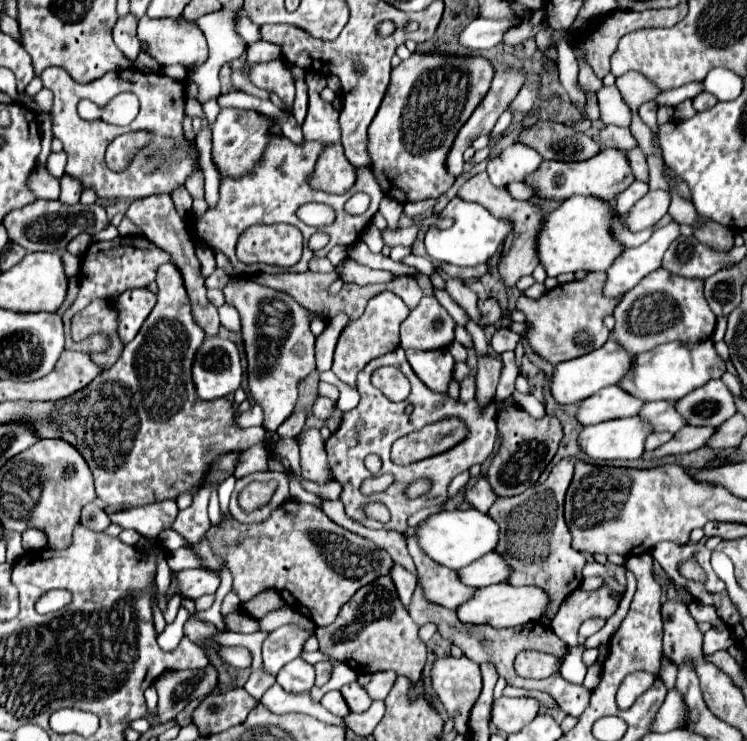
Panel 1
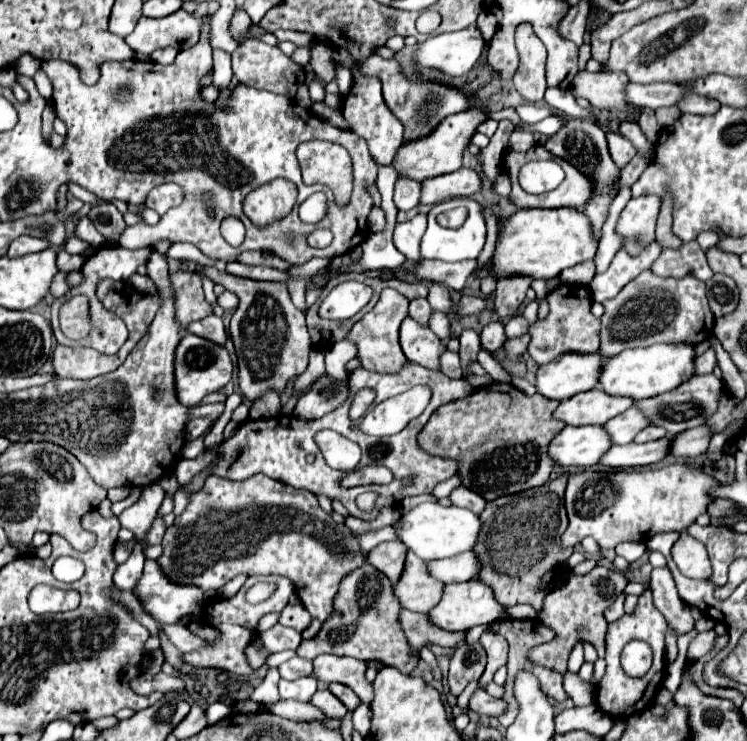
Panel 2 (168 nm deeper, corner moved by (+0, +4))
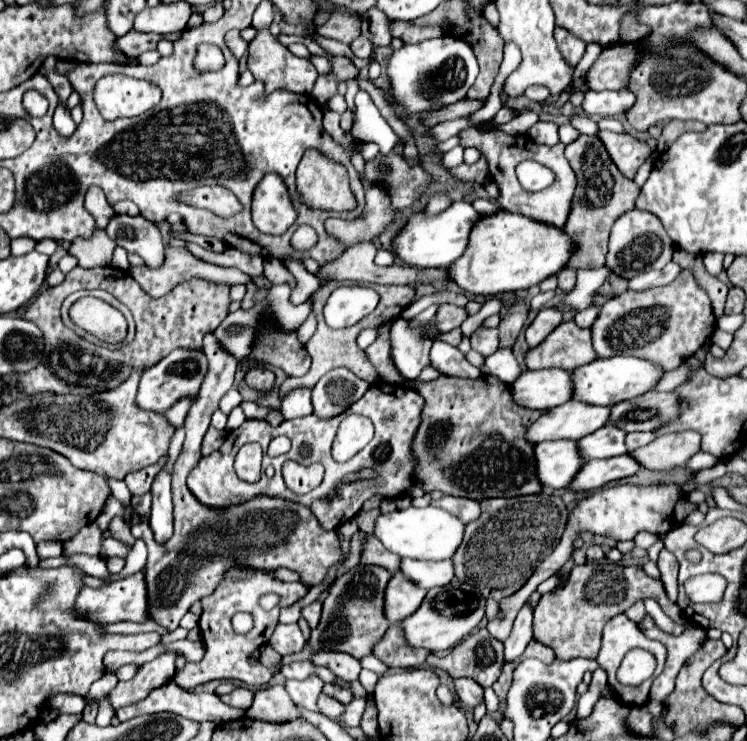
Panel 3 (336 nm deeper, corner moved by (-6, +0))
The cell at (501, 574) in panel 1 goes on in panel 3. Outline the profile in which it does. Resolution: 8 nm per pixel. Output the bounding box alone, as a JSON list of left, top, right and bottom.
[400,558,456,590]

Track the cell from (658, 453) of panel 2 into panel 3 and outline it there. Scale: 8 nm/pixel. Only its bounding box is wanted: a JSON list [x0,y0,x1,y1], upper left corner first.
[572,454,642,490]

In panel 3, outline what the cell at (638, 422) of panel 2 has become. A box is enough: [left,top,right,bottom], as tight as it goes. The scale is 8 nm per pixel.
[580,424,626,460]

